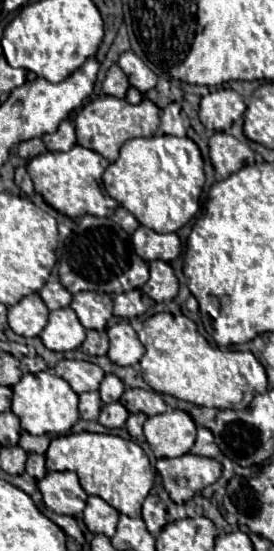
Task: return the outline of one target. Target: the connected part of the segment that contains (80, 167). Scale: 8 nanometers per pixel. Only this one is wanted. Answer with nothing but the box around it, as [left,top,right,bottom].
[27,145,117,219]

